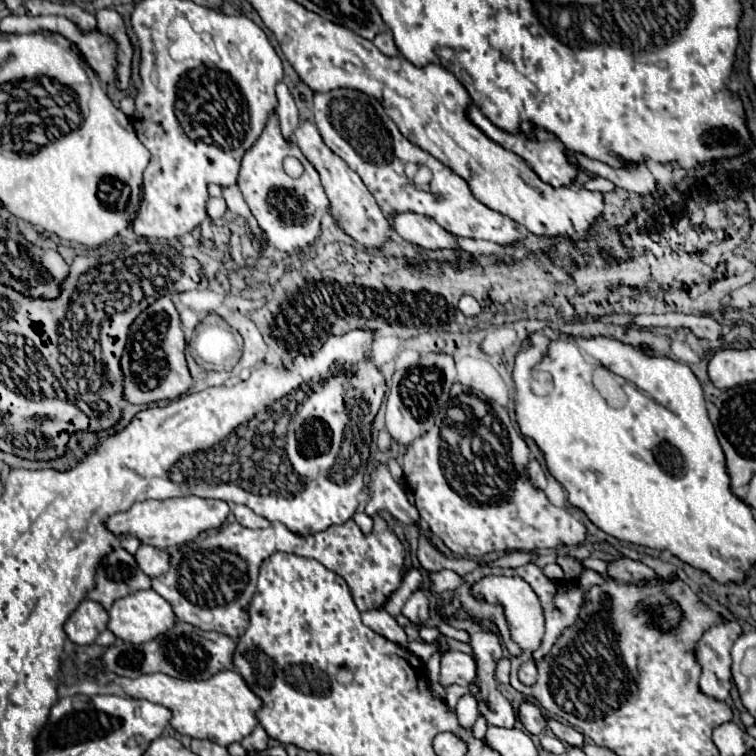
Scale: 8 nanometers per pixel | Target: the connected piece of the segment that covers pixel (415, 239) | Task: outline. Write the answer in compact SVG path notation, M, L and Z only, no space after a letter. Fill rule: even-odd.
M401 213L389 219L397 235L401 235L409 243L415 243L423 249L457 249L459 247L455 235L451 235L449 231L445 231L441 225L437 225L433 219L425 215Z

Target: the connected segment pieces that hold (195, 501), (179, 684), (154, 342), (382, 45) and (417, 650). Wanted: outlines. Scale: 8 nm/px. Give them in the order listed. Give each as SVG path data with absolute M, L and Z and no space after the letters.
M195 495L173 497L173 499L165 499L165 501L149 499L143 503L135 503L125 513L113 515L107 521L107 527L117 535L135 535L147 545L167 549L171 545L191 541L203 531L219 529L225 523L225 519L229 517L229 511L231 511L229 505L221 499L203 499L203 497L195 497Z
M95 661L89 665L89 675L93 675L93 679L99 685L121 687L129 697L165 705L167 709L171 709L173 713L171 725L179 733L197 739L211 739L219 745L229 745L247 737L257 725L255 713L263 707L263 701L247 687L247 683L237 671L221 671L205 681L181 681L163 673L141 675L137 679L121 679L117 675L105 675L103 671L97 671L97 661Z
M163 295L151 303L129 327L125 351L121 355L123 399L137 405L175 399L191 387L191 375L185 365L185 339L173 301Z
M385 31L385 33L377 35L373 43L375 43L375 47L377 47L381 53L385 53L385 55L389 55L389 57L399 55L399 49L397 49L397 45L395 45L395 41L393 41L393 33L391 33L391 31Z
M411 641L411 643L409 643L409 651L415 653L424 663L437 651L437 647L441 647L443 651L449 649L447 643L439 643L439 645L437 645L437 643L431 643L431 645L429 645L429 643L419 643L419 641Z

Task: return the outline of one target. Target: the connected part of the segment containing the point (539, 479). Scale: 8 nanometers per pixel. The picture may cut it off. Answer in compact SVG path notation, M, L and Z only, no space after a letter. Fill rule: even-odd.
M533 459L529 463L529 477L531 477L531 481L533 481L535 487L539 487L539 489L547 487L547 477L545 477L545 473L541 469L541 463L537 459Z

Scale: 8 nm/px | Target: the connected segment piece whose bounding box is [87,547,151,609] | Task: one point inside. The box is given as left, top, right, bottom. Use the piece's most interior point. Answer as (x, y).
(117, 576)

